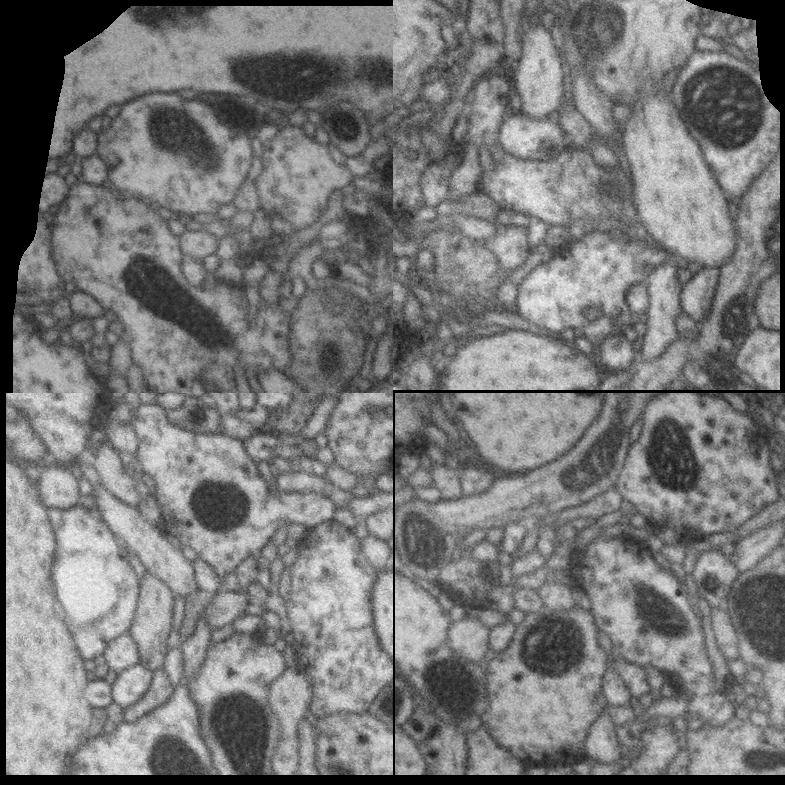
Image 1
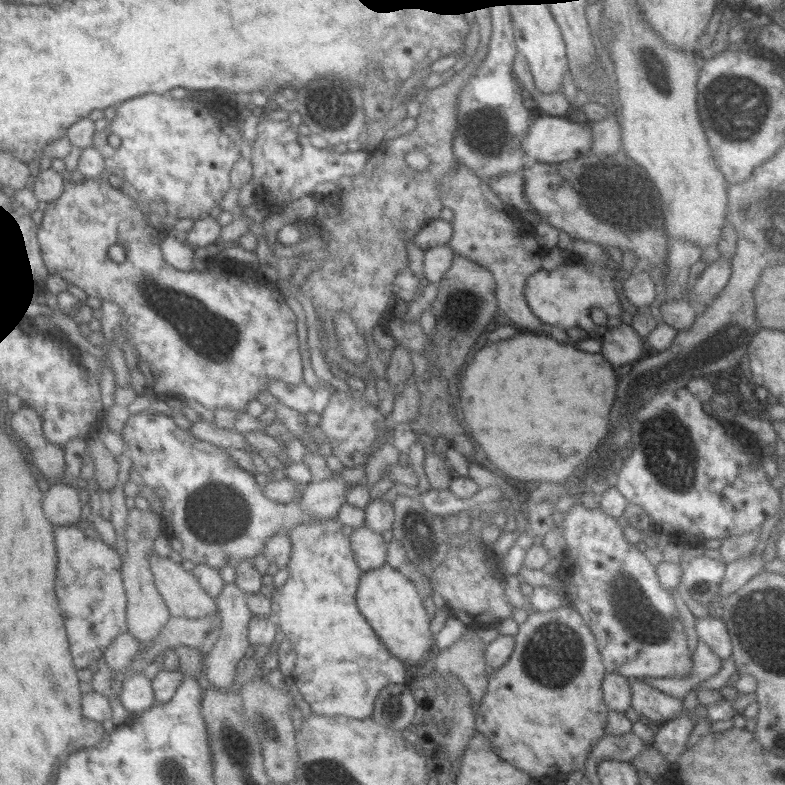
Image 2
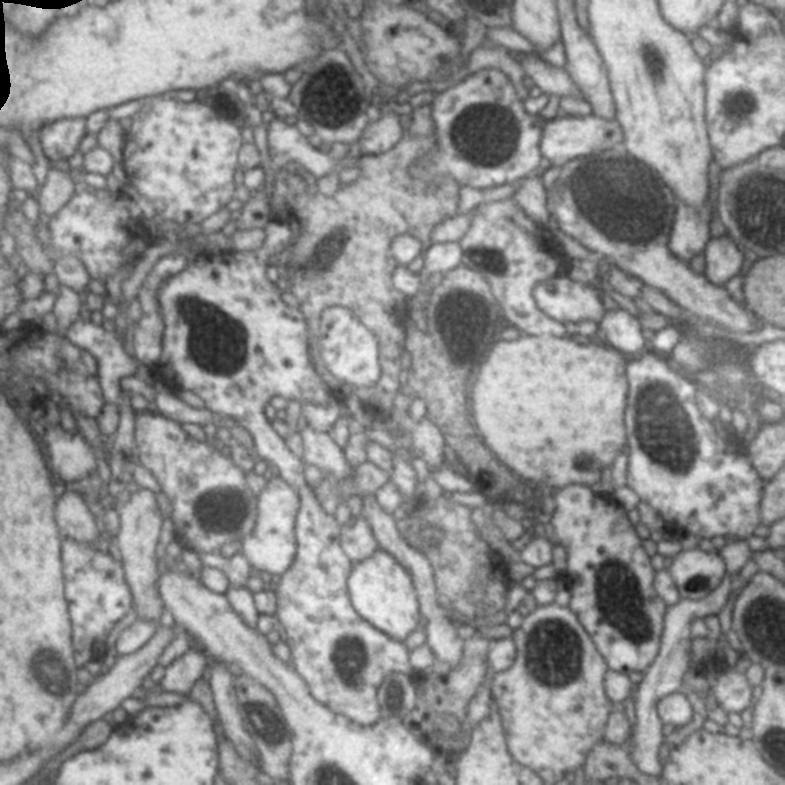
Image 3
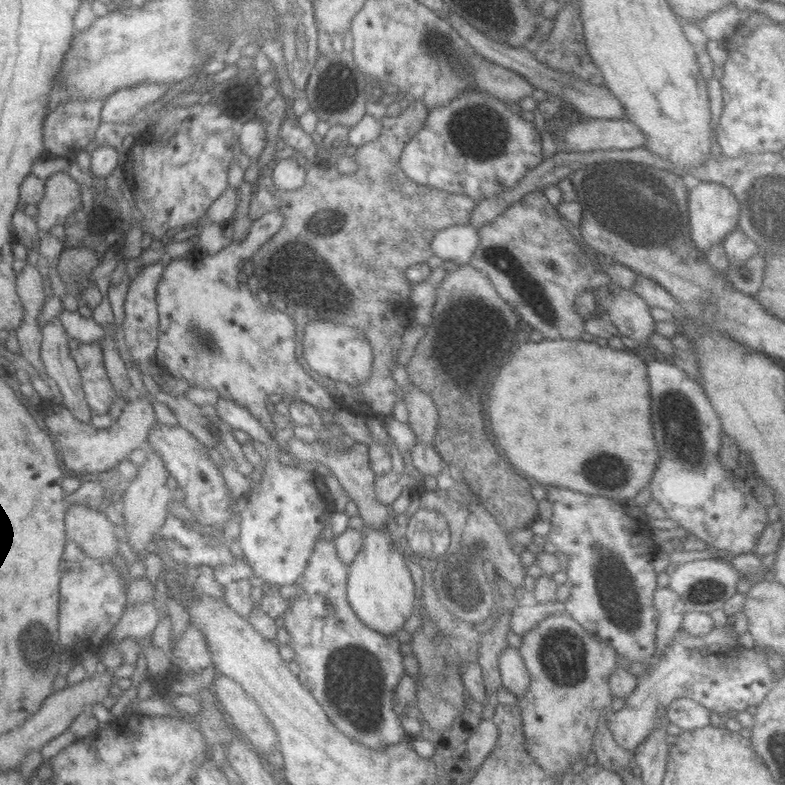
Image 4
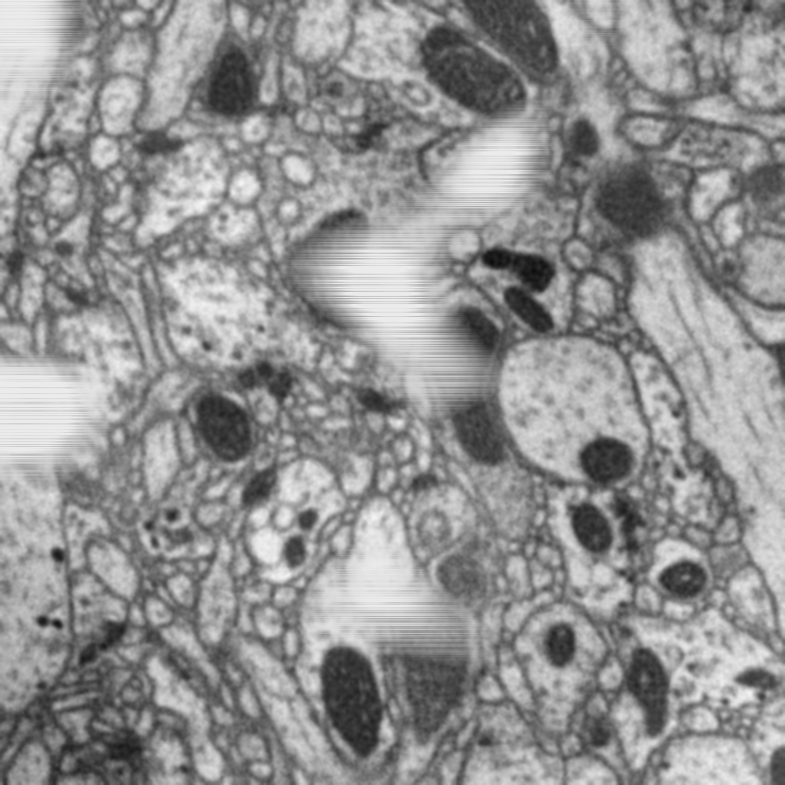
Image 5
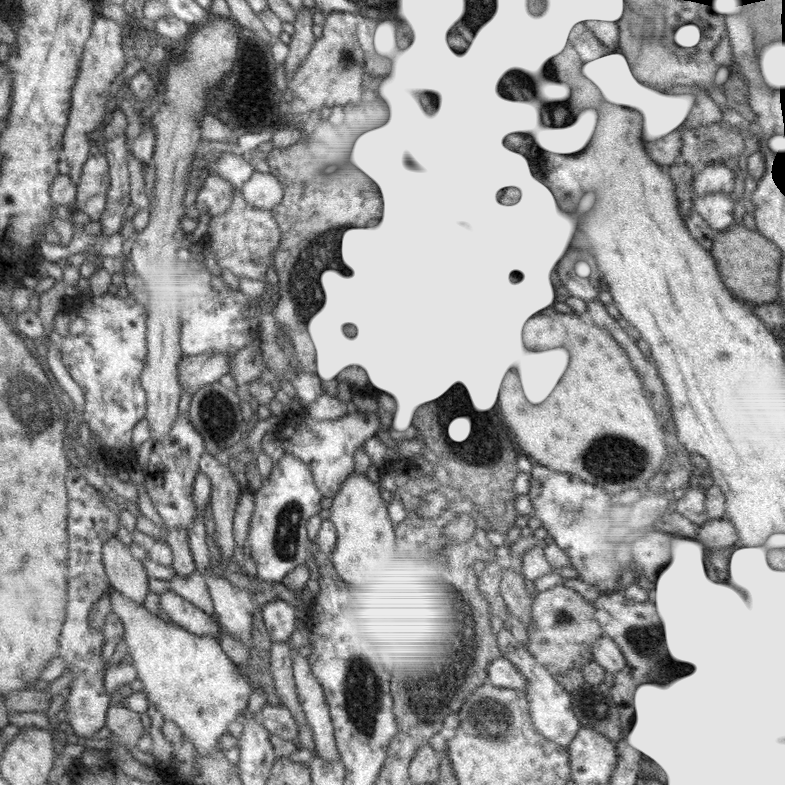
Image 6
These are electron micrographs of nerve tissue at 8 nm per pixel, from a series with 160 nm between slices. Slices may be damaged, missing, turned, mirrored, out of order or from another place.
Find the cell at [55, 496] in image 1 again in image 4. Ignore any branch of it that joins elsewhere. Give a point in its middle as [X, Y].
[95, 533]

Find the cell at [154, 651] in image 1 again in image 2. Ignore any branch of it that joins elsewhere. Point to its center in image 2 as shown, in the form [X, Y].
[147, 614]

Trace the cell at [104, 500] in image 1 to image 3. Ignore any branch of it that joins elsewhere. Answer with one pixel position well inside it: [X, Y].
[370, 779]

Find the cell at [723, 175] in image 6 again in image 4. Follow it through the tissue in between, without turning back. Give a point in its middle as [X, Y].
[713, 209]

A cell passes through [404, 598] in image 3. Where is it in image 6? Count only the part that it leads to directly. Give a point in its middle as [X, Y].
[365, 550]

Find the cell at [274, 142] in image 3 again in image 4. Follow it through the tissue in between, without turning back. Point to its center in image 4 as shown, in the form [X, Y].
[290, 132]

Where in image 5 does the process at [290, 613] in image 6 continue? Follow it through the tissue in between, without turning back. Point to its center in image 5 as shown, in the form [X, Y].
[269, 624]

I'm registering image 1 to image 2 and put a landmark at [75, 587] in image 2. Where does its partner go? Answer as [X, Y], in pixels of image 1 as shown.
[81, 577]

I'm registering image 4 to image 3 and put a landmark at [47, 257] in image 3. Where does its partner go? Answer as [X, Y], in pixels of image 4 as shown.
[36, 265]

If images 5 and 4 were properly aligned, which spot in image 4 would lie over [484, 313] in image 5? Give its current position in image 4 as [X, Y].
[501, 313]

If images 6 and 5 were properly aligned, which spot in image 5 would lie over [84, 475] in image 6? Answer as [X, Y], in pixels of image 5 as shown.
[78, 496]

